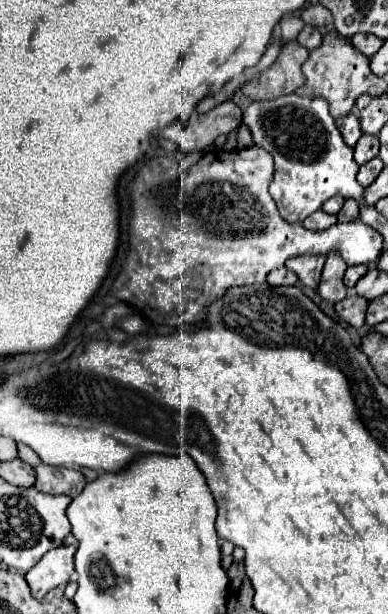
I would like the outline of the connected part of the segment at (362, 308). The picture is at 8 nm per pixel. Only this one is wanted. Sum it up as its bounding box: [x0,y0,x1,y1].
[335,293,369,327]

